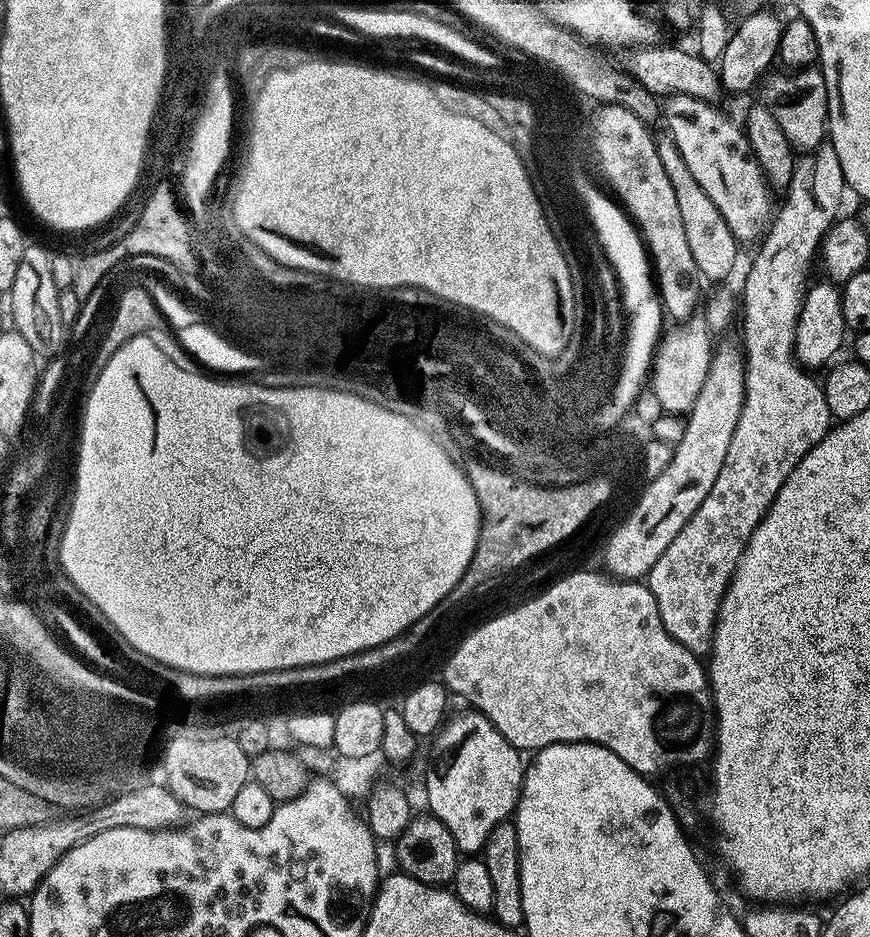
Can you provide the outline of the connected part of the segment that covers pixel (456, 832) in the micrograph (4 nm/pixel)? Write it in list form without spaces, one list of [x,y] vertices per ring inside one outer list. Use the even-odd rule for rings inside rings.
[[[467,711],[458,713],[453,720],[451,717],[435,733],[432,761],[424,772],[424,796],[428,799],[427,811],[450,830],[457,849],[476,854],[483,849],[490,830],[515,813],[526,764],[520,761],[521,749],[502,738],[482,713]]]

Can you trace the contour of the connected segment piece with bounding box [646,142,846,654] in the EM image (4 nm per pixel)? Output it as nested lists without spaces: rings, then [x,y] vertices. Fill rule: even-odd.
[[[825,142],[821,144],[819,148],[815,148],[812,152],[801,155],[799,159],[796,160],[792,177],[786,189],[786,195],[788,195],[788,197],[785,198],[784,205],[782,205],[781,208],[779,205],[774,219],[769,223],[762,239],[759,241],[758,247],[760,247],[760,249],[757,250],[756,257],[753,258],[752,265],[749,266],[748,273],[744,276],[744,300],[742,296],[742,314],[744,310],[744,342],[742,340],[745,368],[744,405],[741,408],[741,414],[738,416],[738,424],[735,426],[733,437],[730,440],[729,452],[726,454],[725,462],[722,463],[721,473],[718,474],[713,489],[706,495],[702,504],[694,510],[693,516],[682,526],[682,530],[679,530],[677,537],[670,542],[670,546],[666,547],[665,552],[658,558],[646,577],[647,586],[658,602],[658,614],[662,614],[662,626],[666,626],[666,630],[678,643],[682,646],[686,646],[691,652],[697,654],[707,653],[709,649],[711,649],[712,631],[716,629],[716,615],[720,609],[724,591],[728,589],[728,579],[734,574],[736,563],[740,555],[744,552],[744,546],[747,544],[750,534],[754,534],[758,522],[768,513],[768,507],[774,502],[774,498],[778,494],[782,482],[786,482],[786,478],[794,470],[794,466],[798,466],[798,462],[802,462],[802,458],[815,444],[822,442],[822,438],[834,424],[832,414],[827,408],[823,387],[821,387],[819,383],[815,384],[815,382],[808,377],[811,375],[796,361],[796,355],[794,353],[795,326],[796,319],[799,318],[800,308],[804,302],[806,291],[806,283],[804,284],[804,282],[808,278],[808,266],[812,260],[814,262],[817,259],[820,243],[824,241],[825,234],[832,229],[832,225],[836,223],[838,217],[841,215],[840,203],[844,200],[844,192],[846,193],[846,185],[844,175],[842,174],[842,162],[838,162],[838,154],[834,154],[831,143]]]

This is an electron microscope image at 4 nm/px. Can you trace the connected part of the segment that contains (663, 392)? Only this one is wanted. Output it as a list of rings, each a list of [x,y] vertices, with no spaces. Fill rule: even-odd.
[[[700,314],[693,315],[691,318],[672,327],[676,328],[670,329],[669,332],[667,329],[659,337],[654,355],[651,357],[650,388],[658,396],[658,401],[665,413],[687,414],[694,406],[695,398],[698,397],[698,392],[706,381],[707,370],[710,368],[714,351],[714,338],[707,328],[703,315]]]

